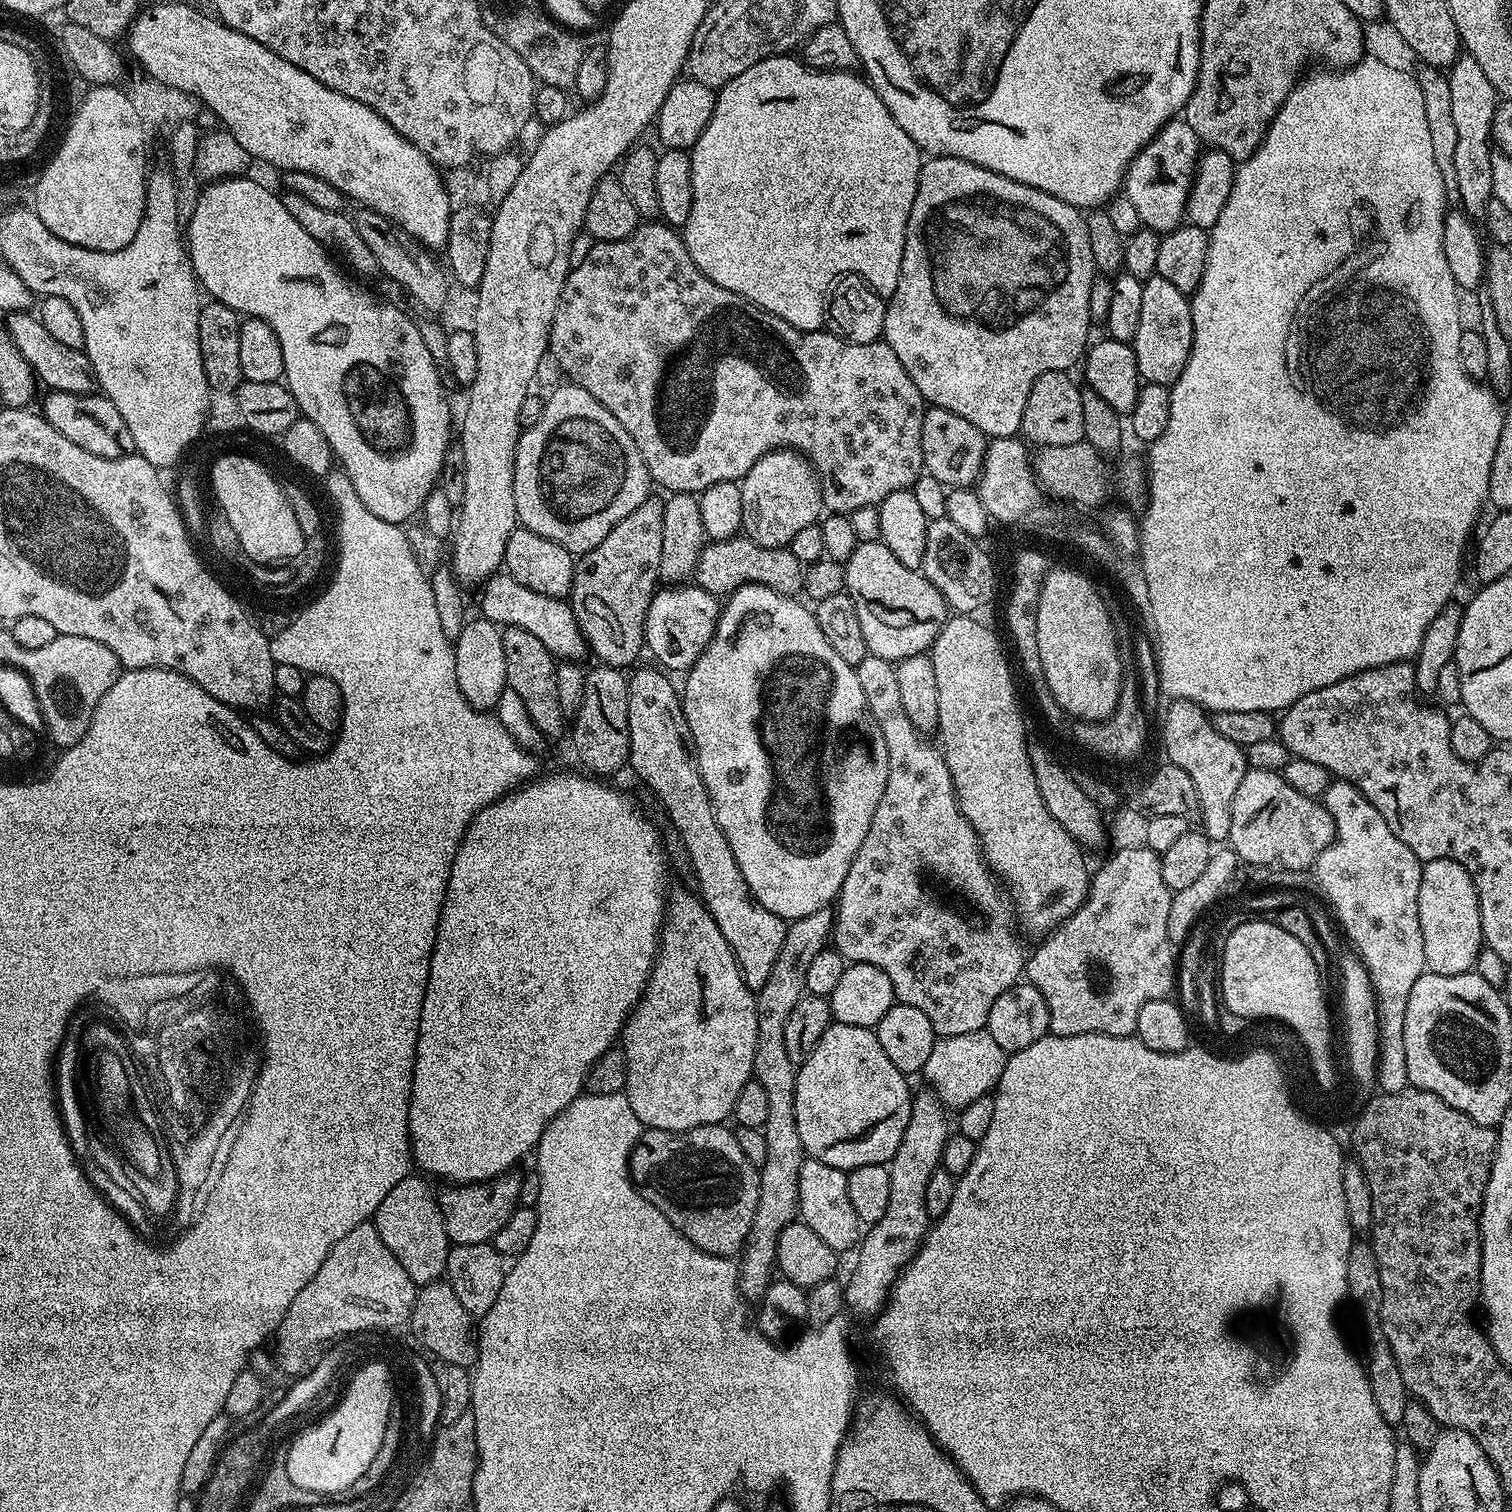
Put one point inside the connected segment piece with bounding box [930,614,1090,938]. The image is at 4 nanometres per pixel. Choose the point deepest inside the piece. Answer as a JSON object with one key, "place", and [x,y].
{"place":[981,730]}

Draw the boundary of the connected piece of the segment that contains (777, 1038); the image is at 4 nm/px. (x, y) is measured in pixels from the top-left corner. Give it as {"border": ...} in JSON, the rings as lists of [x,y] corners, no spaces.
{"border":[[[831,907],[814,910],[814,914],[806,914],[806,918],[791,921],[786,930],[786,938],[782,938],[782,950],[778,950],[778,959],[774,961],[774,970],[770,970],[770,978],[766,978],[764,985],[755,993],[758,1010],[758,1046],[754,1050],[752,1075],[758,1082],[762,1082],[762,1087],[766,1089],[770,1110],[766,1114],[766,1122],[762,1129],[766,1138],[766,1162],[758,1170],[760,1173],[758,1210],[754,1214],[748,1241],[744,1243],[742,1255],[738,1260],[740,1287],[745,1301],[748,1302],[759,1301],[768,1285],[774,1280],[778,1238],[786,1225],[793,1223],[798,1216],[800,1207],[798,1174],[802,1170],[806,1153],[802,1146],[802,1138],[798,1138],[798,1122],[794,1110],[798,1068],[786,1055],[784,1041],[786,1018],[790,1018],[790,1010],[798,1006],[798,1002],[808,991],[806,986],[808,967],[812,959],[829,943],[833,923],[834,912]]]}

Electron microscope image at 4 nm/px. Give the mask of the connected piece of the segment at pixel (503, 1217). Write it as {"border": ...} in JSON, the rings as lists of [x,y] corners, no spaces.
{"border":[[[505,1174],[482,1184],[461,1184],[448,1186],[439,1195],[440,1212],[443,1214],[448,1239],[458,1245],[489,1243],[506,1224],[520,1198],[521,1177],[516,1174]]]}

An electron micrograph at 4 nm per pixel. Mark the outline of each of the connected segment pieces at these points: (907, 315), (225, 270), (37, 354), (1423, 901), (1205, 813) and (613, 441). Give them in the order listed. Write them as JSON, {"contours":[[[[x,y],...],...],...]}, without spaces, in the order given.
{"contours":[[[[934,156],[925,159],[920,166],[920,185],[914,194],[914,206],[910,210],[906,246],[902,258],[902,274],[898,278],[898,290],[887,301],[884,310],[883,343],[898,354],[898,362],[906,366],[906,374],[918,386],[925,401],[933,408],[950,410],[958,418],[966,418],[985,437],[1016,436],[1020,432],[1022,414],[1026,410],[1026,398],[1030,398],[1030,386],[1047,372],[1068,372],[1081,363],[1089,347],[1088,324],[1093,323],[1090,314],[1090,286],[1096,279],[1096,263],[1090,254],[1088,221],[1081,209],[1062,202],[1058,197],[1037,188],[1014,182],[994,170],[986,170],[974,162],[962,158]]],[[[234,176],[216,180],[201,190],[192,217],[186,220],[186,247],[196,279],[215,303],[230,306],[241,317],[265,320],[278,334],[284,380],[303,419],[314,422],[326,434],[333,457],[354,482],[366,510],[386,522],[403,525],[423,509],[427,496],[437,487],[436,479],[448,456],[448,439],[454,436],[452,412],[444,397],[446,389],[439,384],[437,362],[426,350],[415,319],[359,288],[328,249],[298,226],[279,195],[248,179]]],[[[28,310],[9,312],[6,316],[6,323],[14,346],[18,346],[18,350],[22,350],[22,356],[26,358],[26,362],[30,362],[37,381],[43,387],[45,384],[45,389],[53,392],[65,392],[66,394],[82,394],[83,396],[97,391],[94,366],[83,348],[66,346],[63,342],[57,342],[46,331],[46,326],[42,326],[39,315]]],[[[1450,858],[1427,861],[1420,870],[1418,922],[1422,926],[1424,963],[1434,974],[1462,974],[1475,969],[1484,944],[1480,903],[1472,876]]],[[[1172,700],[1169,705],[1168,713],[1164,716],[1167,759],[1186,770],[1186,774],[1190,774],[1190,782],[1194,782],[1194,790],[1198,790],[1199,823],[1204,835],[1213,842],[1227,841],[1230,834],[1230,810],[1234,810],[1234,794],[1250,770],[1245,749],[1230,742],[1230,738],[1222,738],[1222,734],[1218,734],[1212,725],[1209,713],[1199,704],[1192,700]]],[[[571,382],[561,383],[551,389],[550,395],[544,400],[542,418],[538,418],[538,422],[534,422],[534,426],[523,429],[520,433],[520,440],[516,444],[514,502],[516,503],[517,521],[534,534],[542,534],[542,538],[550,538],[550,542],[558,542],[567,552],[573,554],[583,554],[594,550],[594,546],[598,546],[598,542],[602,542],[602,538],[606,538],[606,534],[610,534],[610,530],[614,530],[614,526],[618,526],[618,522],[622,522],[622,518],[626,518],[626,514],[630,514],[630,510],[638,510],[638,506],[642,506],[642,502],[649,500],[648,484],[650,485],[650,477],[646,462],[642,458],[642,454],[638,454],[638,446],[634,446],[634,438],[630,438],[630,434],[626,434],[622,422],[618,422],[618,418],[614,418],[614,414],[610,414],[610,410],[606,410],[606,406],[602,406],[602,402],[598,402],[586,390],[582,390],[577,384]]]]}

